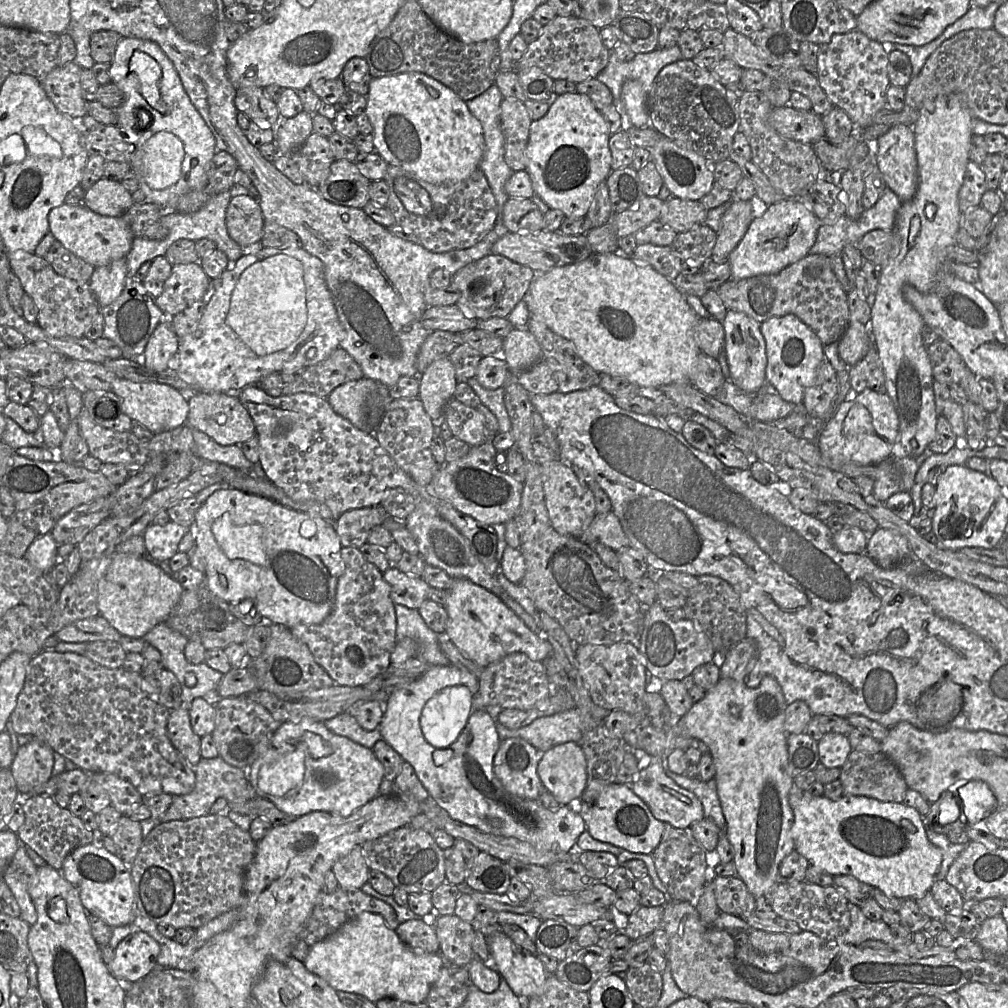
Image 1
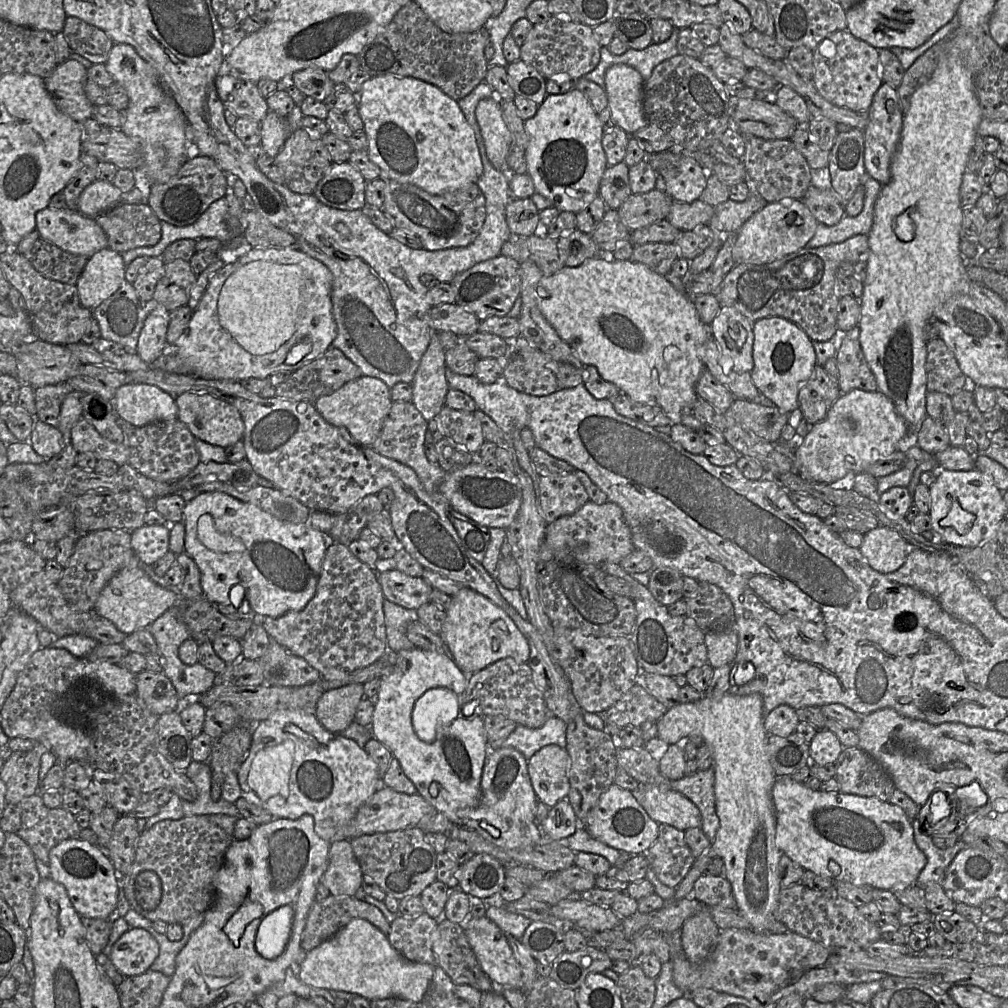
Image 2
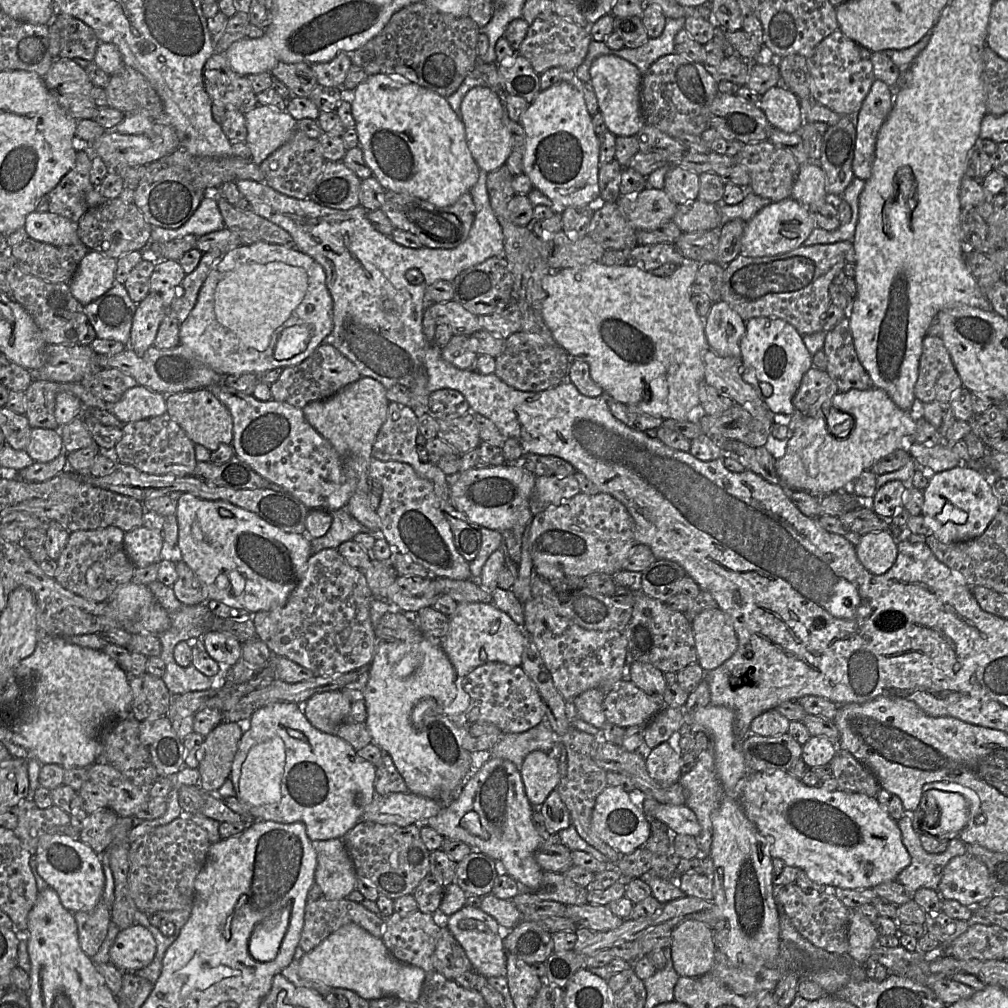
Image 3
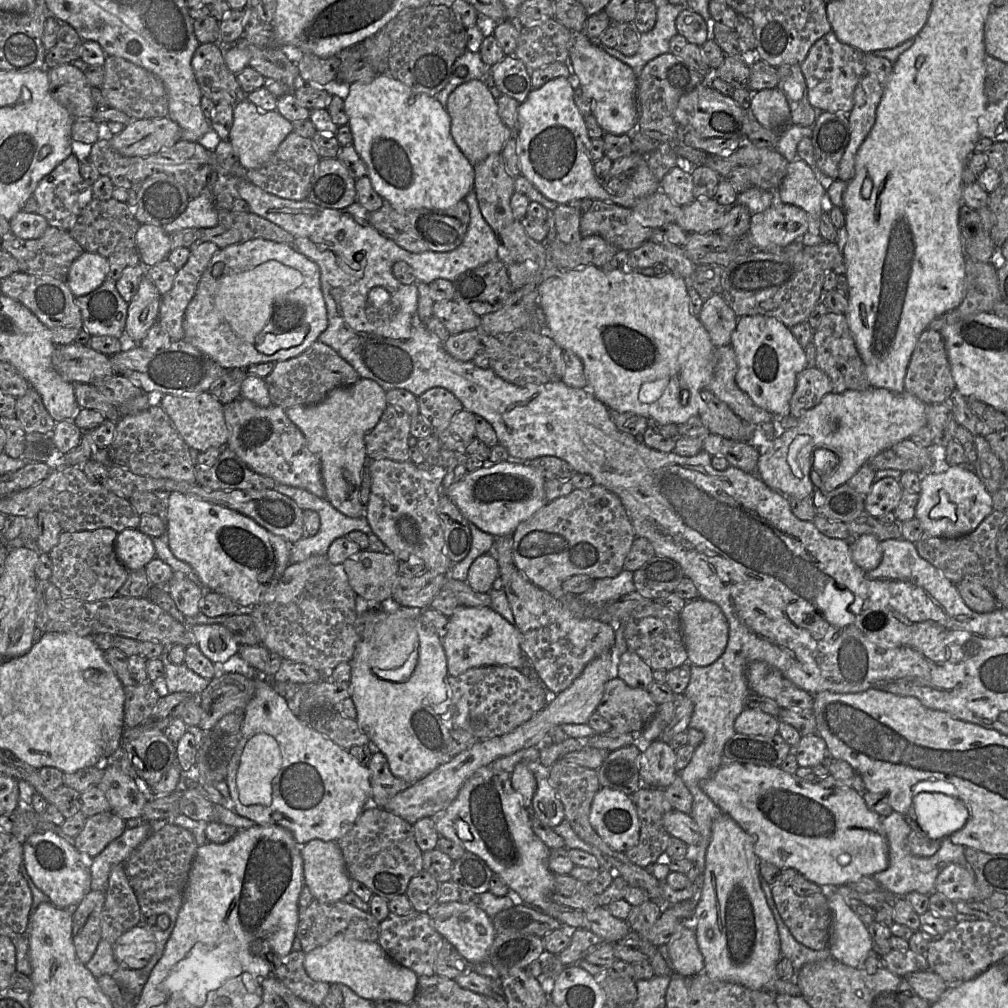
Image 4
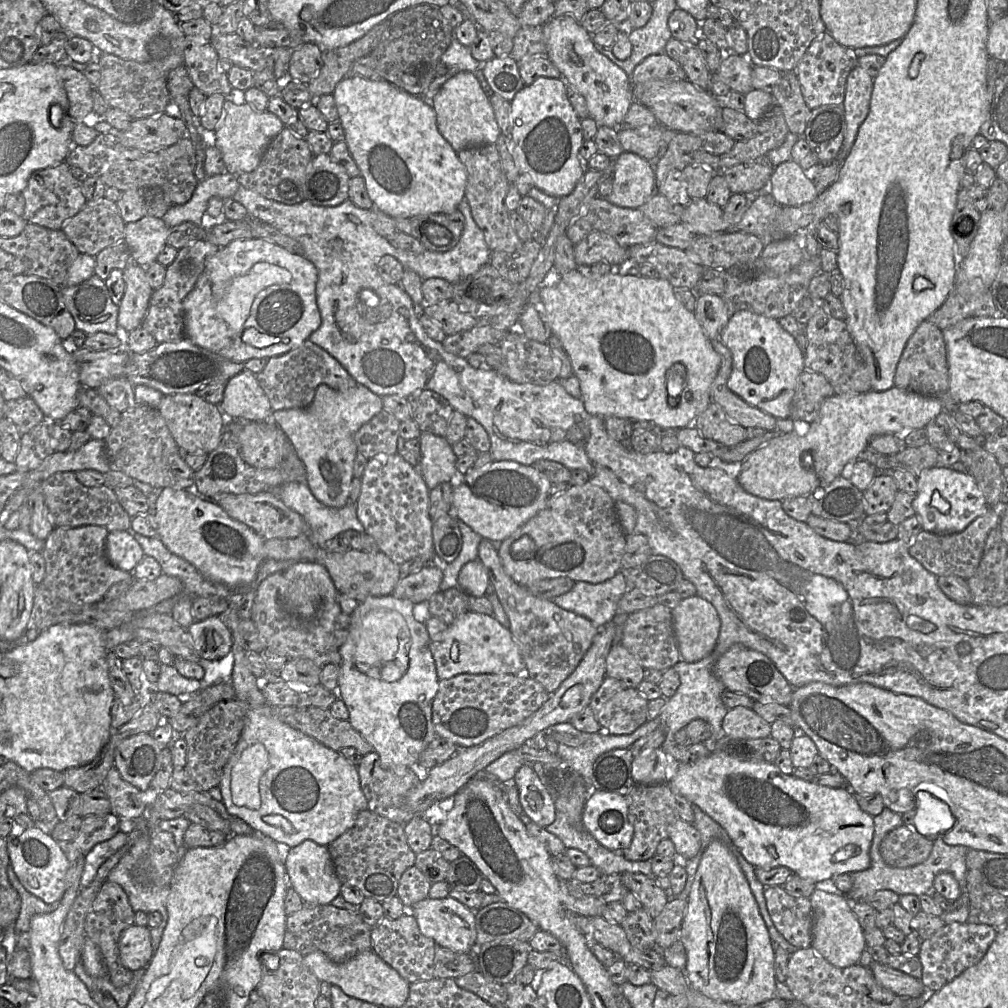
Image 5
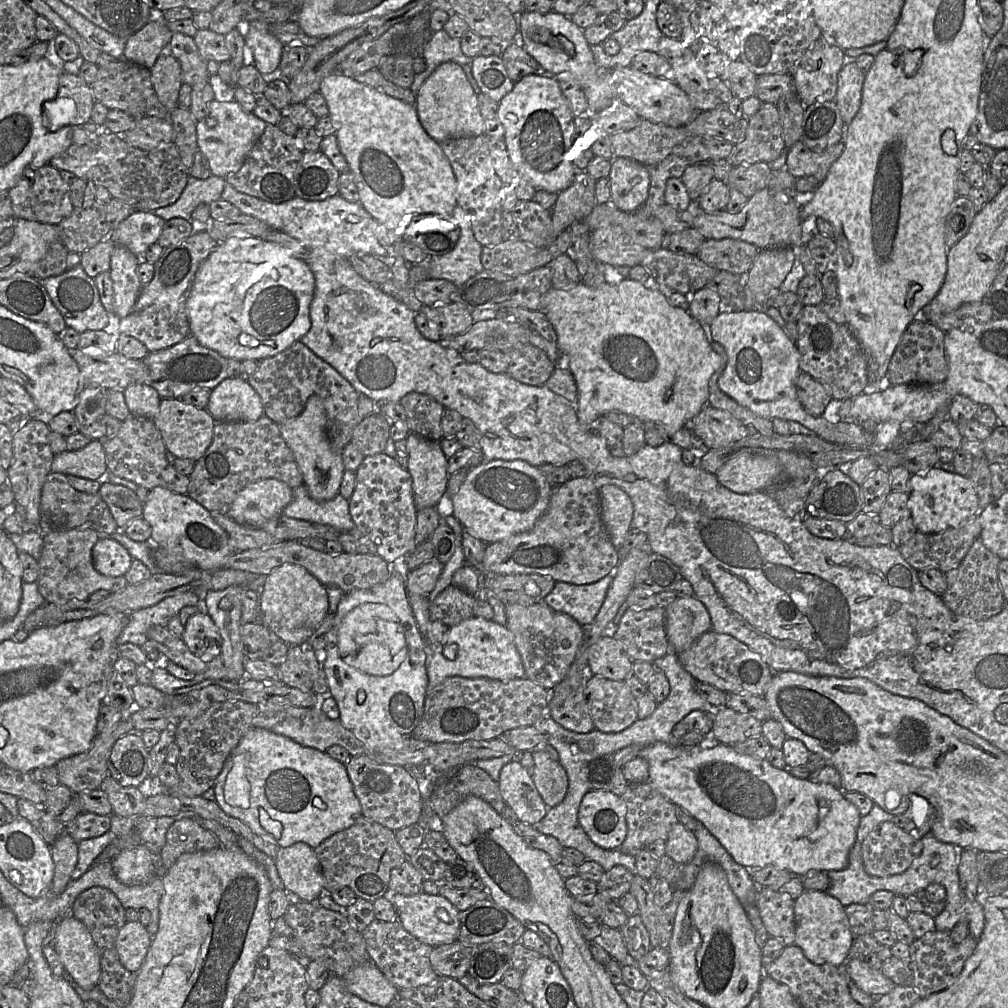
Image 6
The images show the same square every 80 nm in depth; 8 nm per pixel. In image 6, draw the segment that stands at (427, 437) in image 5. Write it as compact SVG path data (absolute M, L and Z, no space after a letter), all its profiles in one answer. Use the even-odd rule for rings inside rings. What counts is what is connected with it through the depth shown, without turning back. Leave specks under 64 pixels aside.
M410 433L406 438L408 465L417 511L445 504L448 482L448 458L439 441L425 439Z

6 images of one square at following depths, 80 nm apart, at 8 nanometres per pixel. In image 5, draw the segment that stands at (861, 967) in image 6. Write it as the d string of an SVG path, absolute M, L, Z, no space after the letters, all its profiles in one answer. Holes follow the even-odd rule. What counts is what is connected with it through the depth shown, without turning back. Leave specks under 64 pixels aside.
M872 962L869 966L876 981L884 988L903 998L917 998L926 992L920 979L891 969L881 963Z

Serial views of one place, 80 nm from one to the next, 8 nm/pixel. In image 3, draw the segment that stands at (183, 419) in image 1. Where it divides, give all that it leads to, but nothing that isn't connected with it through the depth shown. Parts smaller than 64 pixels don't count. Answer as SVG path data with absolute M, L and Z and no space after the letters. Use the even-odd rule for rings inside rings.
M137 385L128 389L114 404L107 403L107 410L124 424L167 413L166 396L147 387Z

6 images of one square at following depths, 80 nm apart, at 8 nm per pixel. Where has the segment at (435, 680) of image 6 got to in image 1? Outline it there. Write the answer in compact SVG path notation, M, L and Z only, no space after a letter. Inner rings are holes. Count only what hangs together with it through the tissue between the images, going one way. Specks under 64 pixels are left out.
M467 579L453 580L453 584L448 590L448 599L445 609L448 618L444 636L450 640L463 655L473 660L483 669L514 652L522 652L534 661L543 661L552 653L551 643L544 638L542 634L530 630L498 596Z

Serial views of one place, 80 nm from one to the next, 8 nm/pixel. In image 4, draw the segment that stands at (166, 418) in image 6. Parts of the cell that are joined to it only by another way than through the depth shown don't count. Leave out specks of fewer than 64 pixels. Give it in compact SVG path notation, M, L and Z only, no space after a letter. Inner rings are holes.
M208 391L187 395L163 395L158 405L170 417L178 433L191 449L204 452L209 448L227 446L229 431L224 417L224 405Z

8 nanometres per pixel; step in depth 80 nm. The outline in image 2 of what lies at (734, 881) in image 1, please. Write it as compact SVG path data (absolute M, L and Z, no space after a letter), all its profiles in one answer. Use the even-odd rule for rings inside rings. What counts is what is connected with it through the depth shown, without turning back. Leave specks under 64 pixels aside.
M700 876L694 883L692 895L706 906L737 908L731 883L723 876Z

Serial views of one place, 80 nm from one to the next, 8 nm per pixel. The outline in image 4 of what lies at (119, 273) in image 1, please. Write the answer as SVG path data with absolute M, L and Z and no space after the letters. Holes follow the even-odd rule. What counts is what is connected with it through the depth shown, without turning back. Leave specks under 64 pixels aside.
M84 251L72 263L65 283L75 297L84 296L99 288L108 272L106 257Z

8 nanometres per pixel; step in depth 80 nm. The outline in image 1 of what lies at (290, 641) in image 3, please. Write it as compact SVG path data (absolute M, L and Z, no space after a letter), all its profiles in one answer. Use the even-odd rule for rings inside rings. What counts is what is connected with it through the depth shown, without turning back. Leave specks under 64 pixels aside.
M342 547L340 555L342 574L331 614L321 624L297 624L290 631L308 646L336 685L361 687L391 665L391 653L398 643L395 604L383 572L368 562L358 548Z

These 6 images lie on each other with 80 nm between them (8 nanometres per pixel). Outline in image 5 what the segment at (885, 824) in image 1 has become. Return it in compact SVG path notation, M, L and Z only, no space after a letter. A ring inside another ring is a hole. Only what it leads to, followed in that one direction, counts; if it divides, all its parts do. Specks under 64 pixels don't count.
M716 751L705 757L686 763L676 764L672 762L672 775L667 783L674 792L686 797L693 805L698 806L714 819L727 832L736 850L747 862L755 867L774 868L785 866L788 867L793 874L815 884L841 874L852 874L854 872L866 870L871 865L870 848L874 837L874 818L860 808L855 794L847 786L832 788L818 785L800 779L793 774L785 774L774 763L740 760Z

